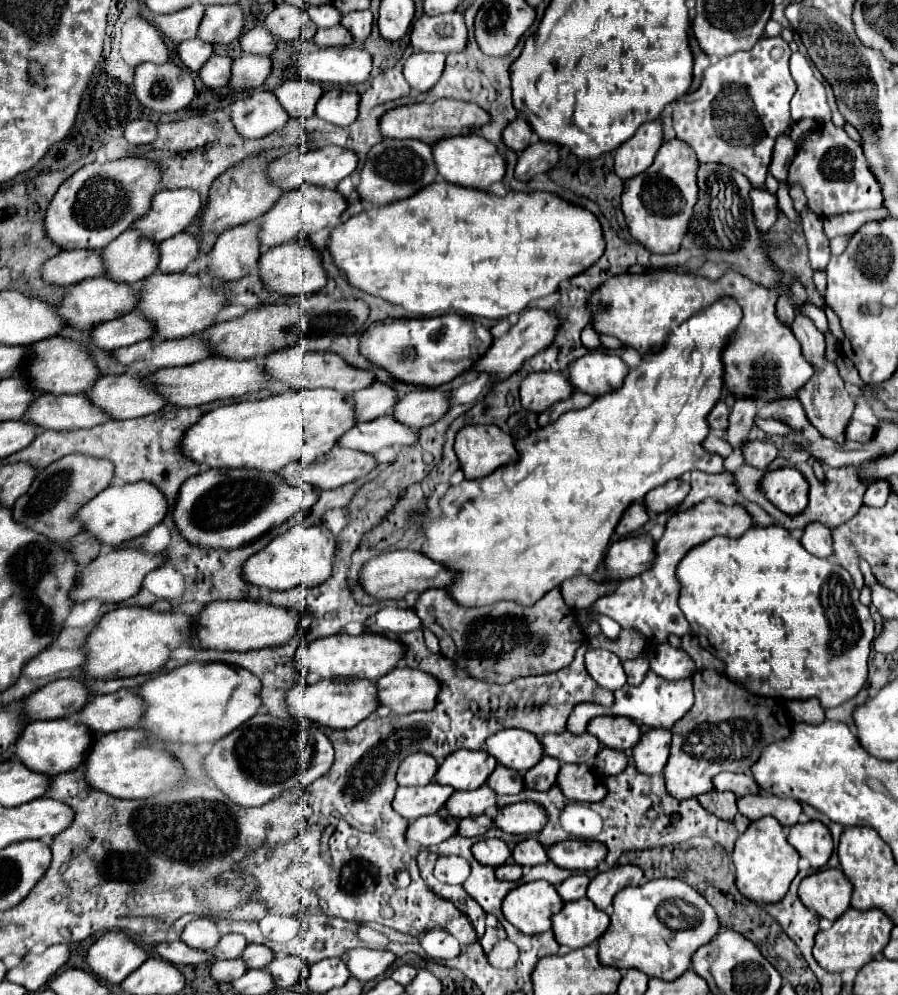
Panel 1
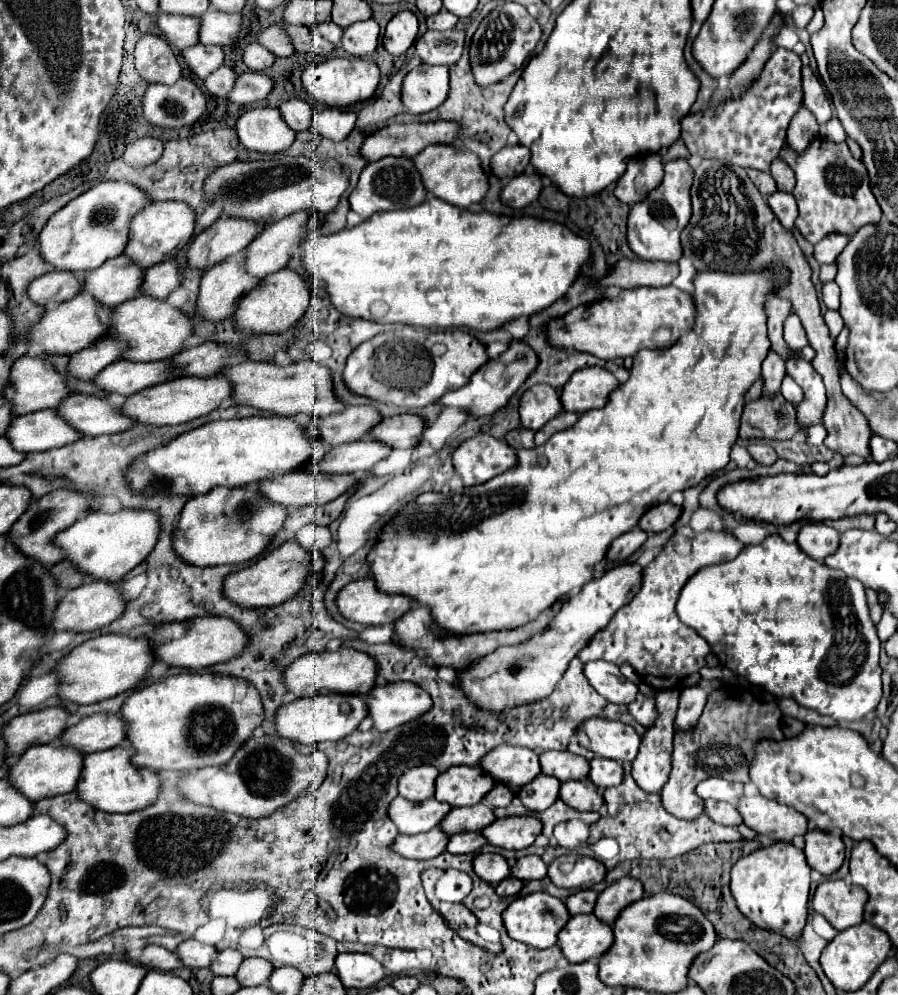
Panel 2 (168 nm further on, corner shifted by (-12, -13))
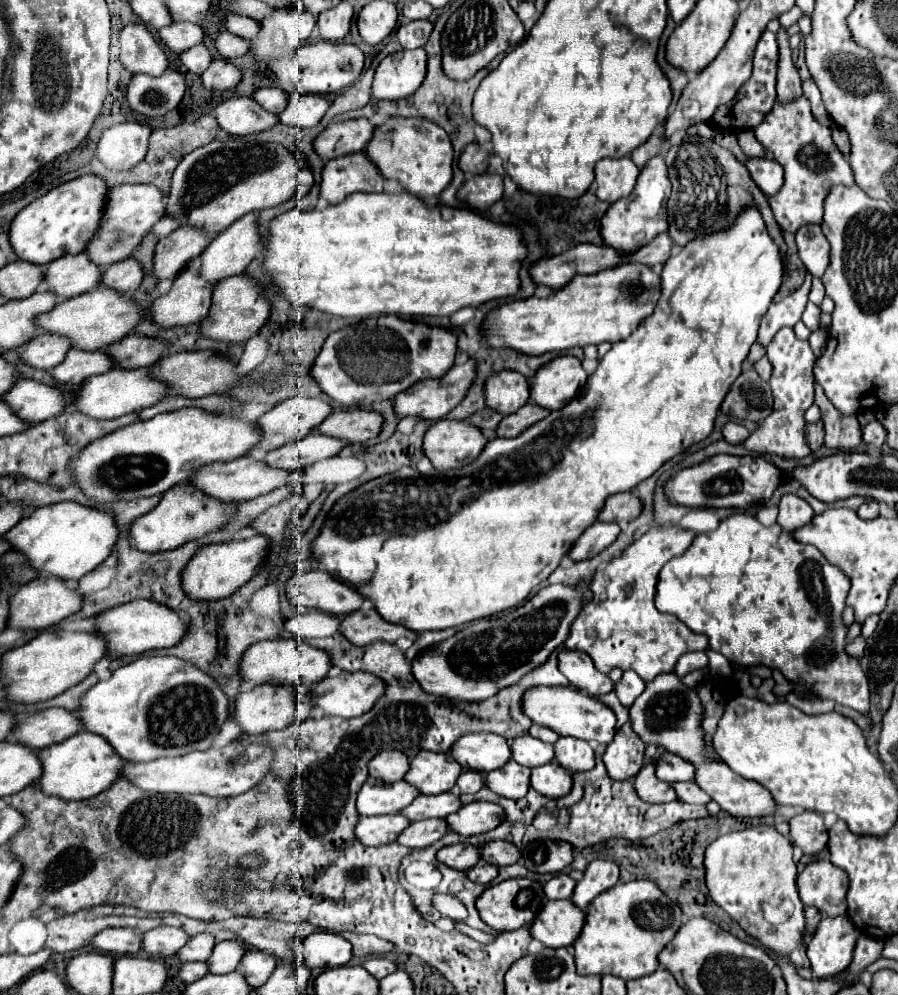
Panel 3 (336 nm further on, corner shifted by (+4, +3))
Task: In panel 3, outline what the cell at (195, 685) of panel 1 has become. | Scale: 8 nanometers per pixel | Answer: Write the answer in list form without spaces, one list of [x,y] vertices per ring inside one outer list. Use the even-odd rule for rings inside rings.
[[[146,656],[114,670],[108,680],[100,680],[92,686],[82,696],[78,718],[88,732],[104,736],[124,760],[150,762],[164,756],[184,756],[194,750],[208,750],[218,736],[220,726],[230,716],[228,708],[228,696],[224,696],[216,680],[206,672],[200,672],[196,664],[186,664],[186,660],[176,656]]]

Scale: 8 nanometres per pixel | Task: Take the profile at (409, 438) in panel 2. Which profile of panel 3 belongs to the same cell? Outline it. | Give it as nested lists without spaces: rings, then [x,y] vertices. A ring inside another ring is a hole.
[[[360,408],[336,410],[324,420],[324,424],[320,424],[320,432],[354,444],[376,438],[382,432],[382,426],[384,426],[384,416],[380,412],[360,410]]]

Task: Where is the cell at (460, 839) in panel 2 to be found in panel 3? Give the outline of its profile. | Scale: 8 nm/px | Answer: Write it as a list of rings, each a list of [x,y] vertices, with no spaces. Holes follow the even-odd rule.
[[[420,820],[412,822],[400,836],[398,844],[404,844],[408,848],[426,848],[434,842],[438,842],[448,832],[446,820]]]

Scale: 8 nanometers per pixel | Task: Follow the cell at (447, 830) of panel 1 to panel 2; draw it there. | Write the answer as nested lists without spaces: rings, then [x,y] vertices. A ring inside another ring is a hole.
[[[432,828],[432,832],[422,832],[420,836],[396,836],[396,840],[390,844],[392,852],[404,856],[404,858],[416,858],[416,860],[430,860],[444,852],[448,844],[448,836],[440,832],[440,828]]]

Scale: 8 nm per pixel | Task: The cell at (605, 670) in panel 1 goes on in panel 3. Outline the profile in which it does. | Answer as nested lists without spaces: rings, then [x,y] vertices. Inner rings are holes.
[[[562,650],[558,654],[558,668],[574,688],[588,696],[600,696],[614,690],[614,682],[610,680],[610,676],[594,668],[592,658],[586,652]]]

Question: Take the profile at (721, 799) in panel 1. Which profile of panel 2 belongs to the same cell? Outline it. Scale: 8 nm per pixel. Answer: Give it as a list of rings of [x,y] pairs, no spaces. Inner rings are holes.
[[[706,800],[704,802],[704,814],[722,824],[722,826],[740,826],[742,820],[740,820],[740,814],[736,812],[734,804],[730,802],[716,802],[716,800]]]

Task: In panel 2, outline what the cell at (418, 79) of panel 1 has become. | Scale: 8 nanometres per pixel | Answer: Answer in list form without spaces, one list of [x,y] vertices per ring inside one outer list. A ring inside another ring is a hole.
[[[420,64],[402,82],[402,106],[410,114],[424,114],[438,108],[448,96],[448,66]]]

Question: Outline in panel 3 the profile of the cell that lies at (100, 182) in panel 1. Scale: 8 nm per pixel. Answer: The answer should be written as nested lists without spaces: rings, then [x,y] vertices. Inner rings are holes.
[[[84,174],[52,188],[48,194],[28,204],[10,224],[10,244],[18,258],[34,264],[48,264],[64,254],[84,252],[84,244],[92,240],[100,216],[104,212],[108,186],[98,174]]]

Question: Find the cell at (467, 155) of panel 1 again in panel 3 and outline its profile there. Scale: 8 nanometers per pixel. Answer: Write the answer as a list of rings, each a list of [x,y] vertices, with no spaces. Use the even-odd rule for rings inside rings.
[[[392,118],[386,124],[378,126],[374,138],[370,140],[366,154],[378,166],[380,174],[386,180],[400,182],[406,192],[428,198],[438,196],[450,182],[452,182],[452,162],[454,162],[454,148],[448,140],[446,132],[428,122],[418,118]]]

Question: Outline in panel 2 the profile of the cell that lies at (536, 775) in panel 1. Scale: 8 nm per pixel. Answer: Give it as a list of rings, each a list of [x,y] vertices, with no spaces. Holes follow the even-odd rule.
[[[536,776],[530,784],[514,790],[514,796],[532,812],[544,812],[552,802],[558,800],[560,782],[552,776]]]

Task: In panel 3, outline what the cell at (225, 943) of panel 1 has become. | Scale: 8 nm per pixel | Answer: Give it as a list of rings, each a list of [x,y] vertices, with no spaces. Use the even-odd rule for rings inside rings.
[[[196,934],[188,940],[188,944],[178,952],[182,962],[192,962],[192,960],[202,960],[206,962],[208,956],[212,954],[212,948],[216,946],[216,940],[212,934]]]

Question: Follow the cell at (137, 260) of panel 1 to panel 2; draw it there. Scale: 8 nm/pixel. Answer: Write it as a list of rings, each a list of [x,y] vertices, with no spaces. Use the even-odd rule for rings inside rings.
[[[122,254],[118,258],[104,262],[96,270],[84,272],[84,292],[92,294],[104,306],[114,308],[116,304],[122,304],[124,300],[132,300],[132,296],[136,296],[140,272],[144,270],[136,268],[136,264],[128,264],[128,260],[124,260]]]

